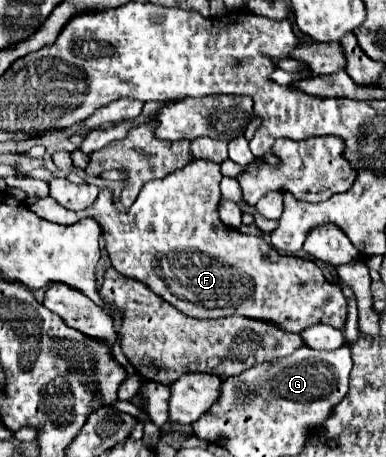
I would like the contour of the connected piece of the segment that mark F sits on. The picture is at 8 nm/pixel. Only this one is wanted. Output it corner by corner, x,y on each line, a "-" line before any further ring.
195,160
161,180
151,180
141,188
139,198
127,210
120,212
115,208
115,198
111,190
101,190
97,200
79,212
65,210
50,195
44,198
29,198
27,206
41,218
57,224
75,224
81,218
95,218
103,228
107,240
107,252
111,256
113,268
125,278
143,282
149,290
161,296
165,302
181,310
181,314
191,318
223,318
223,316
247,316
255,320
265,320
275,324
285,332
301,332
313,324
327,324
341,328
347,318
347,302
339,286
327,282
311,260
283,256
265,238
247,236
233,228
227,228
217,216
217,204
221,200
219,164
209,160

